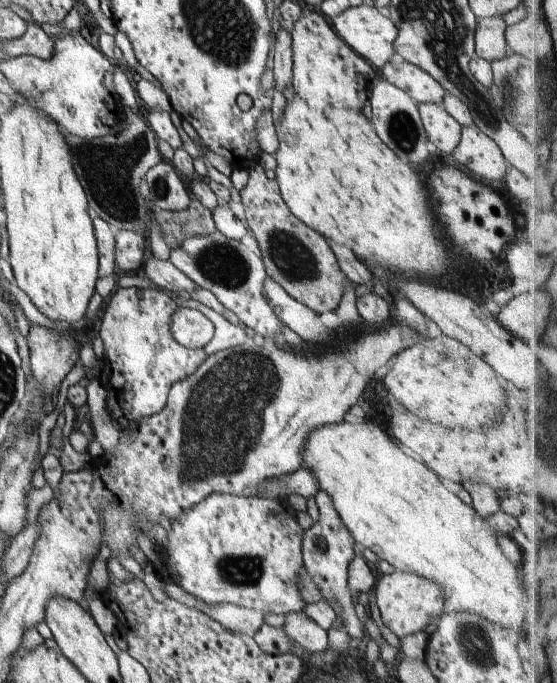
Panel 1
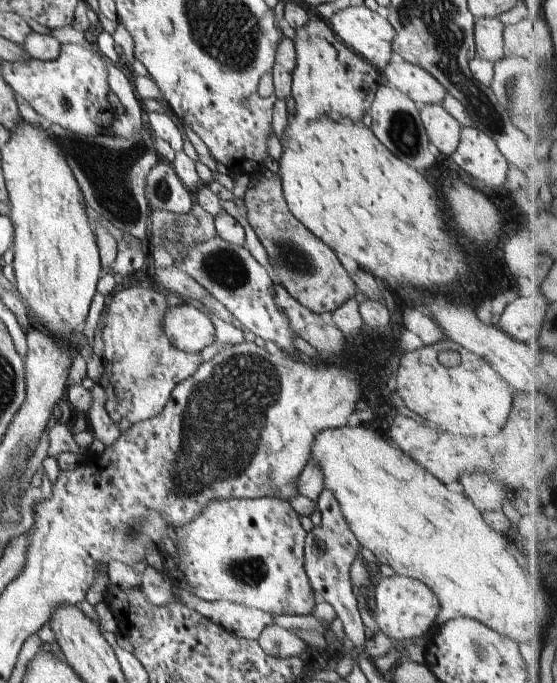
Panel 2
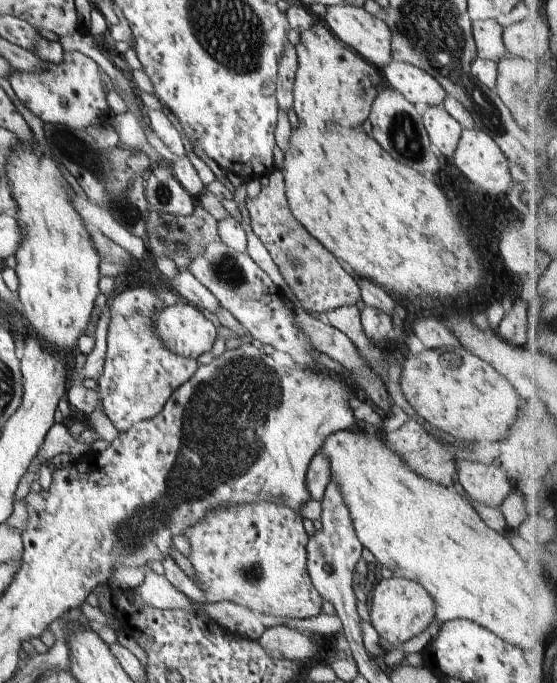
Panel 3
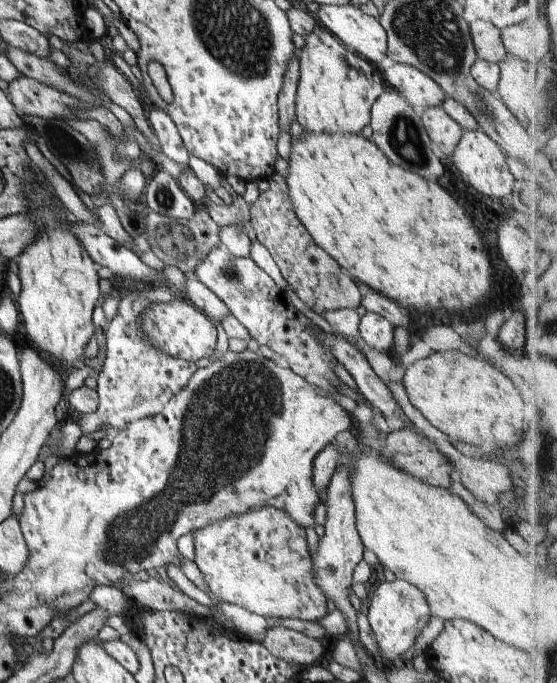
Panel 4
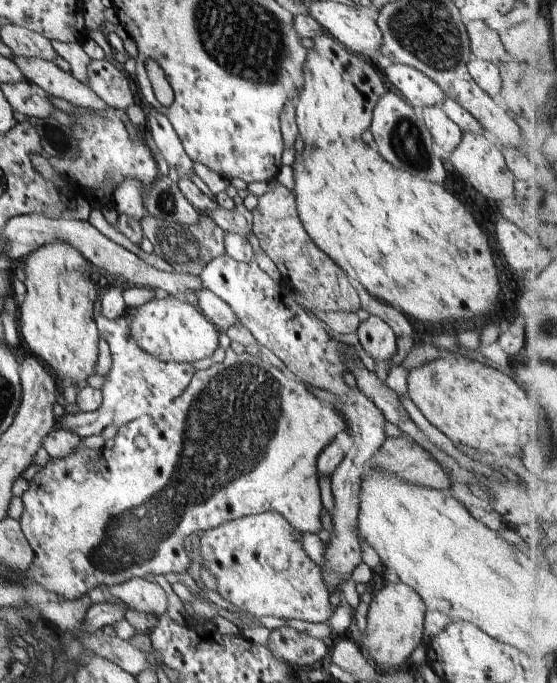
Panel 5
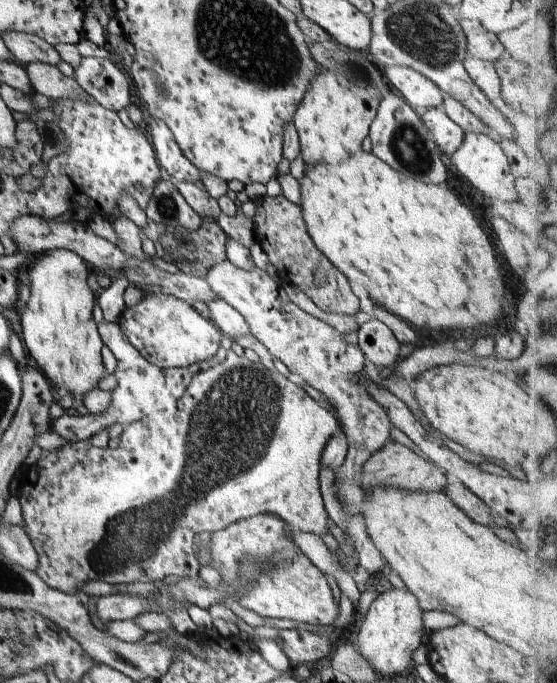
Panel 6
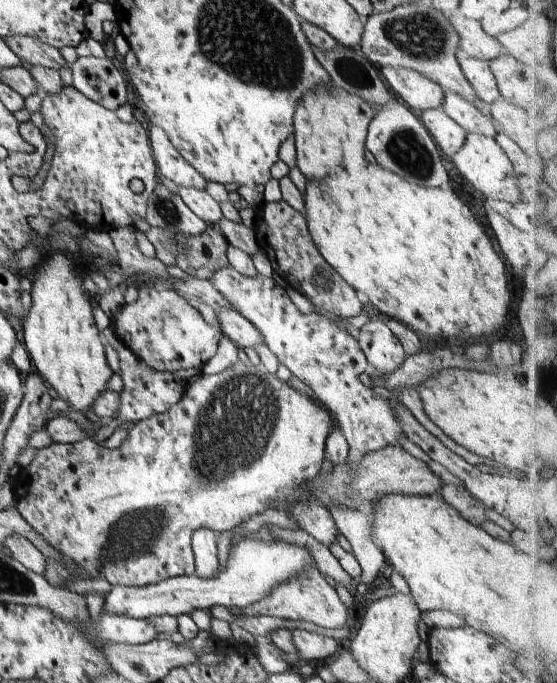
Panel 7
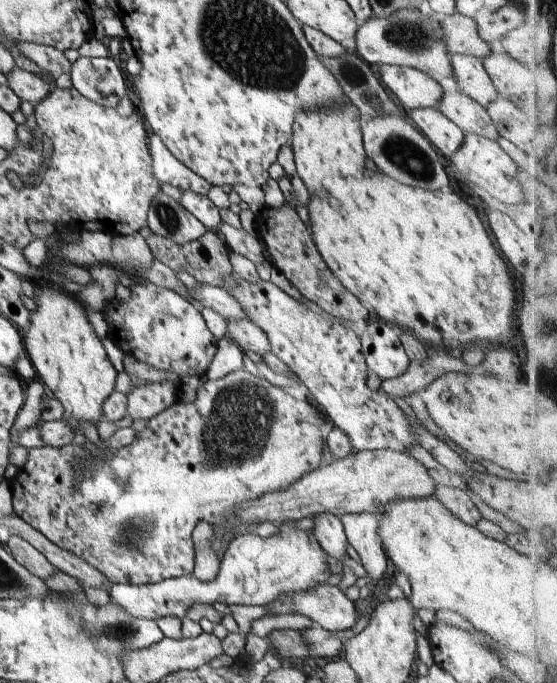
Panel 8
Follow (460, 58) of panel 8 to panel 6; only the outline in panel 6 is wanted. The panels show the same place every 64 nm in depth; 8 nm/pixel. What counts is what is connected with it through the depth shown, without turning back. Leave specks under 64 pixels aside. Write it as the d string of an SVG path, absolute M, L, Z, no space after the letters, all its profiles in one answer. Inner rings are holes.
M468 57L463 64L468 76L472 78L472 82L484 92L484 96L490 102L496 101L504 93L500 77L492 63L475 57Z

